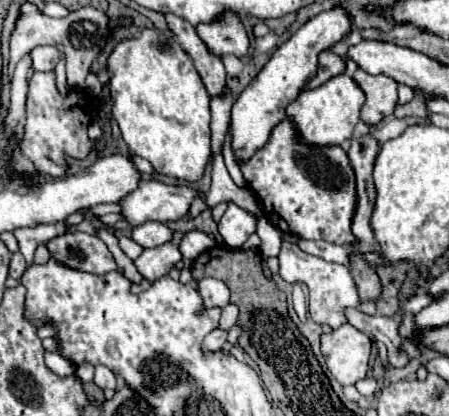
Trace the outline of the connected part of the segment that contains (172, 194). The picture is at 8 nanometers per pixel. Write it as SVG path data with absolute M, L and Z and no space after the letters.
M140 180L138 188L126 194L120 204L120 216L130 226L140 226L150 220L174 222L188 214L192 200L198 196L188 186L168 186L156 180Z

